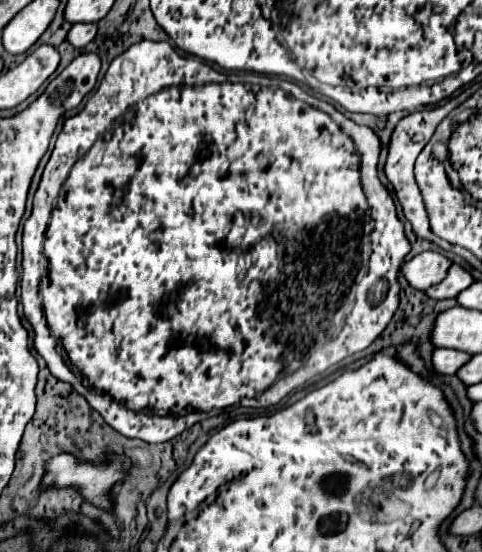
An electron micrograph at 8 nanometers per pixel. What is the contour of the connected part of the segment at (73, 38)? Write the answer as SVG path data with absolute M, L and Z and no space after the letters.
M77 23L77 25L73 25L69 29L65 41L69 45L81 49L81 47L85 47L95 37L95 33L97 33L97 25L95 23Z

